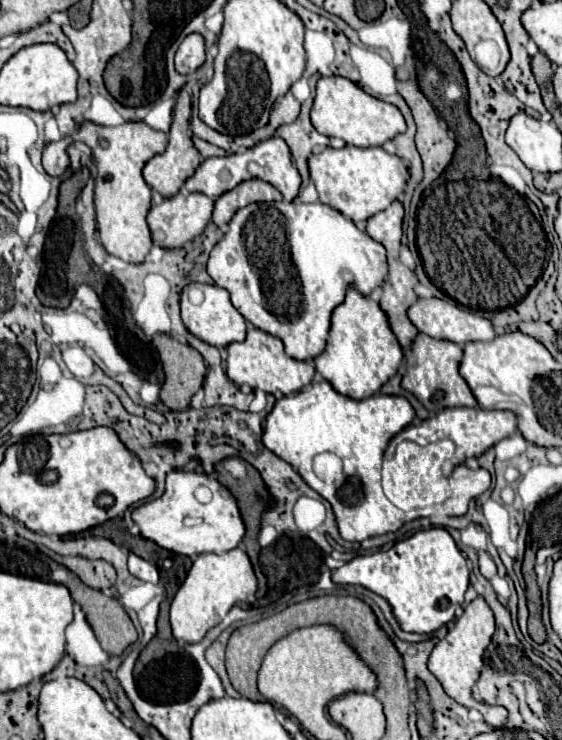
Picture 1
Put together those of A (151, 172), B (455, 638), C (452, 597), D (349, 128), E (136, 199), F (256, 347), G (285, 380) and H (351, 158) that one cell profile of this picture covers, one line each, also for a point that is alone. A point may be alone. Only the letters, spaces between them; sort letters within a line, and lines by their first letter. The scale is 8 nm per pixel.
A
B
C
D
E
F G
H

